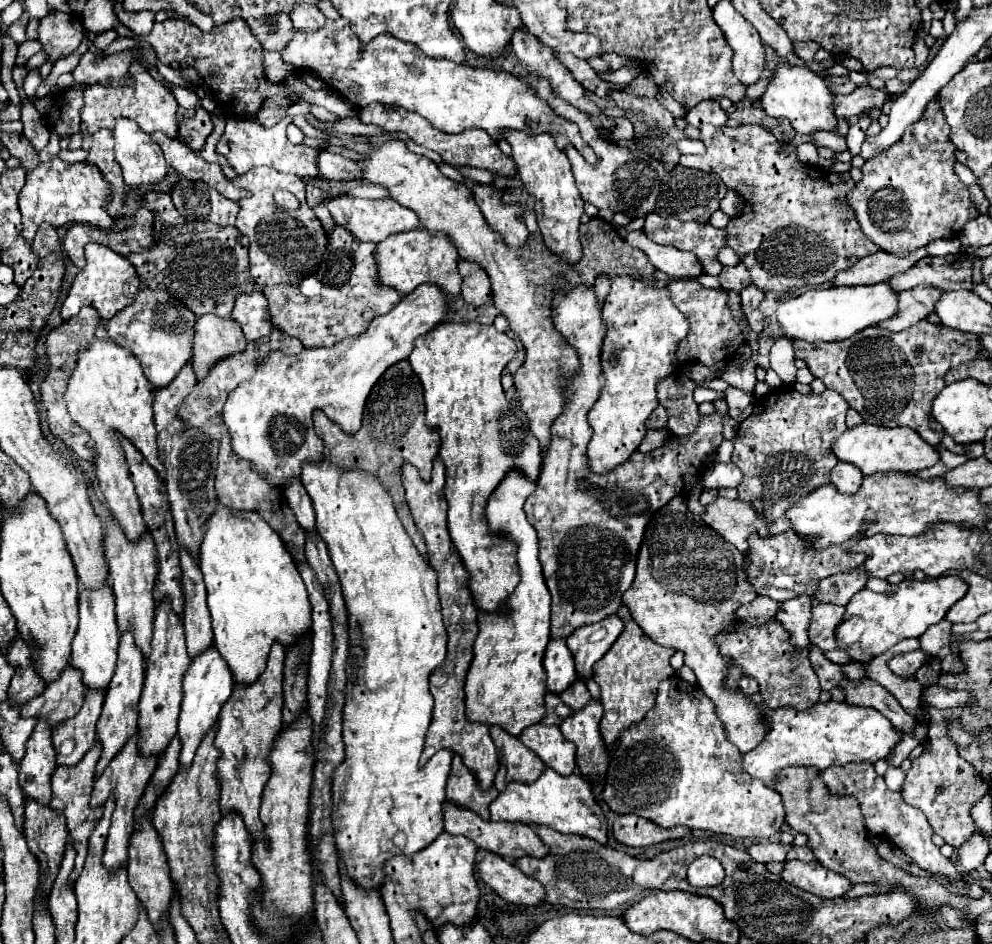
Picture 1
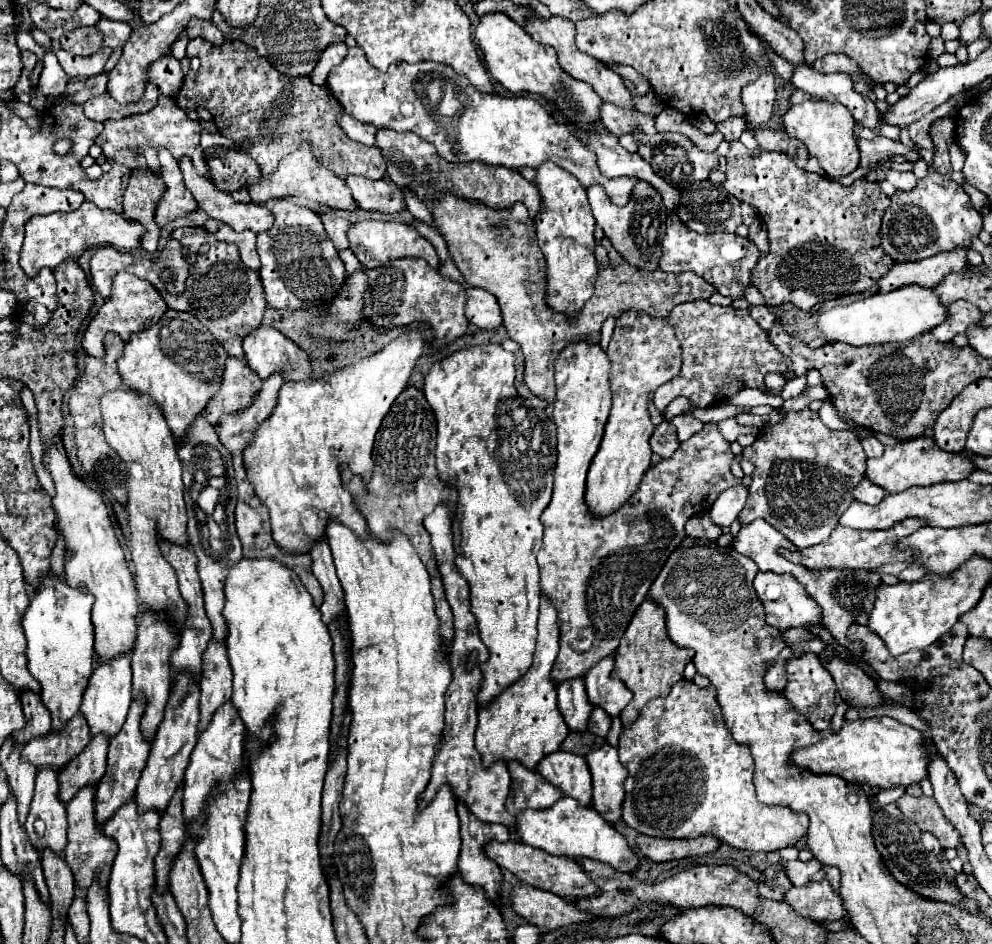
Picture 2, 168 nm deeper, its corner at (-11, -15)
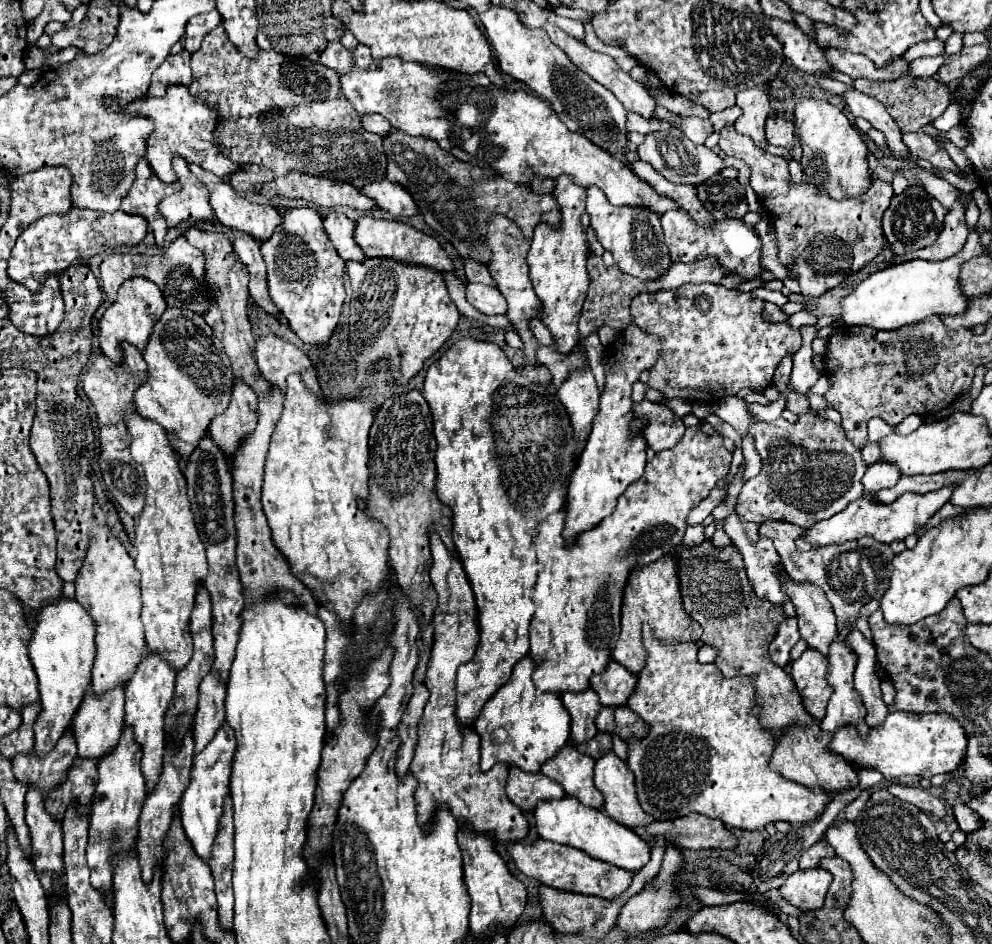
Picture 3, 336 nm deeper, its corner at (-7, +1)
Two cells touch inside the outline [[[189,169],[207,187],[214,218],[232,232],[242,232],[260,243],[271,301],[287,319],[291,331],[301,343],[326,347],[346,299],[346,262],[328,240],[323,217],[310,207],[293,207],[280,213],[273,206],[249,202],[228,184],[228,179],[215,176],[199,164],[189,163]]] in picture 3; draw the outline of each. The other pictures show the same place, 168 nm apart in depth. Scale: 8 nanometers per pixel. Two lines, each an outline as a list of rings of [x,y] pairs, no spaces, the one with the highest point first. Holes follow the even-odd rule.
[[[189,163],[189,169],[191,169],[195,177],[207,187],[214,218],[223,224],[225,228],[229,228],[232,232],[242,232],[243,234],[251,236],[251,238],[258,241],[258,243],[263,243],[270,240],[275,229],[282,224],[282,213],[273,206],[249,202],[243,194],[237,193],[231,184],[228,184],[228,179],[215,176],[215,174],[203,169],[199,164]]]
[[[310,207],[285,210],[283,222],[275,229],[270,240],[260,243],[260,251],[266,265],[268,292],[271,301],[287,319],[291,331],[301,343],[311,346],[326,347],[341,317],[345,302],[344,273],[346,262],[337,254],[333,243],[328,240],[323,224],[323,217]]]

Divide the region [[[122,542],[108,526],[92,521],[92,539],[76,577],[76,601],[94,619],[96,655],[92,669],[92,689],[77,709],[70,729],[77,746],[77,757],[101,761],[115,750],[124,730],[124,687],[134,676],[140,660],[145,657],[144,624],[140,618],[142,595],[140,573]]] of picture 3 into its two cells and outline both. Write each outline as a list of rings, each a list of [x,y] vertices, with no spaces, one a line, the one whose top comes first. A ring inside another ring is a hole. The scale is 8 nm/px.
[[[99,520],[92,521],[92,539],[84,557],[83,567],[76,577],[76,601],[82,604],[87,614],[94,619],[96,655],[92,669],[92,689],[95,696],[117,687],[126,687],[134,676],[140,660],[145,657],[146,640],[144,624],[140,618],[142,595],[140,573],[122,542],[113,535],[108,526]]]
[[[124,687],[111,689],[103,697],[95,696],[92,692],[85,696],[70,726],[75,737],[78,758],[95,759],[98,762],[104,756],[109,756],[112,750],[115,750],[124,730],[124,705]]]

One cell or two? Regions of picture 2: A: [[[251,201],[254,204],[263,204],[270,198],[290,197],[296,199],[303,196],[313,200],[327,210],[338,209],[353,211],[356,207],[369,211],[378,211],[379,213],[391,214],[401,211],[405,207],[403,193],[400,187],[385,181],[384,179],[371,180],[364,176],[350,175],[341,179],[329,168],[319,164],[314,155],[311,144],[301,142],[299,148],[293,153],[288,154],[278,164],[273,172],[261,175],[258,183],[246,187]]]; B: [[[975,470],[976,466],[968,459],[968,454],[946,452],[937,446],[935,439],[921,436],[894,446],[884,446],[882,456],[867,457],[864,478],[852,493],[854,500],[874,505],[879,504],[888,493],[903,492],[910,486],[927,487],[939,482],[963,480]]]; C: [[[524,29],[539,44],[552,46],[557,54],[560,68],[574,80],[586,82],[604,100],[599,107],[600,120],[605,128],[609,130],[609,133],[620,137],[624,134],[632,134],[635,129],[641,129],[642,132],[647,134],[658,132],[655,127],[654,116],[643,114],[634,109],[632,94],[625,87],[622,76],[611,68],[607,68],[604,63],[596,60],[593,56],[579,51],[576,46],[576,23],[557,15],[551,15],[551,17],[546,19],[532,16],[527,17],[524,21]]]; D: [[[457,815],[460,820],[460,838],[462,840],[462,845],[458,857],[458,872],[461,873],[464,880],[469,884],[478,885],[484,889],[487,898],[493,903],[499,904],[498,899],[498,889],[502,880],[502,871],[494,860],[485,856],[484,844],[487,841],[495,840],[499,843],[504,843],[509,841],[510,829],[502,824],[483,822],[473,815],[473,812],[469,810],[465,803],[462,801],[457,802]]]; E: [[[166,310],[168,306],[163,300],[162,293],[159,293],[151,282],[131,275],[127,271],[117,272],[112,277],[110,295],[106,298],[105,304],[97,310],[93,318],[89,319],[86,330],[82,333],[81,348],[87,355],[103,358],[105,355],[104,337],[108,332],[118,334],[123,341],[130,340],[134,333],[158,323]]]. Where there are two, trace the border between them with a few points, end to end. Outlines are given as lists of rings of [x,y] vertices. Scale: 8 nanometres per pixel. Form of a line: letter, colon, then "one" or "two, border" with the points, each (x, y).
A: two, border (344, 179), (343, 181), (356, 206)
B: two, border (864, 477), (867, 477), (888, 492)
C: two, border (604, 101), (611, 101), (619, 106), (633, 108)
D: one
E: one

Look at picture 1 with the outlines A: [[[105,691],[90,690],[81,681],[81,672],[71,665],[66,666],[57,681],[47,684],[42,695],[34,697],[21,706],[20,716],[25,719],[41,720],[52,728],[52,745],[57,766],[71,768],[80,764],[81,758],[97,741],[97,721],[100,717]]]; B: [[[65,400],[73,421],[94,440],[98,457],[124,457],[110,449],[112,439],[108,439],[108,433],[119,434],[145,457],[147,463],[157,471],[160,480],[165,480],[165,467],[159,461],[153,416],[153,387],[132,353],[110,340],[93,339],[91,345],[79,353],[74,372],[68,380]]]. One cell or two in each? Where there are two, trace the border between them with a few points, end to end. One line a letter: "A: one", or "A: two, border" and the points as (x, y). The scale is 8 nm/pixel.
A: two, border (87, 689), (79, 710), (70, 719), (65, 720), (53, 729)
B: one

